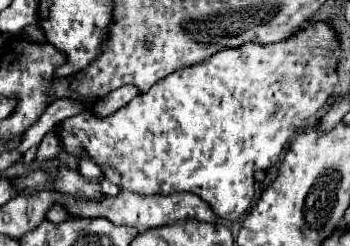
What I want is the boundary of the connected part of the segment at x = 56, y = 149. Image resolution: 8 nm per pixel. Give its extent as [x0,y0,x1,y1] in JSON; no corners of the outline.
[36,132,62,164]

